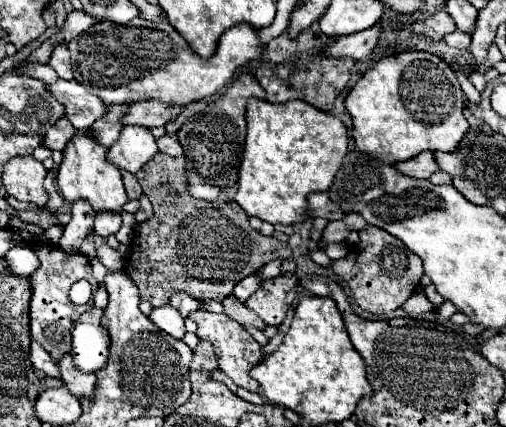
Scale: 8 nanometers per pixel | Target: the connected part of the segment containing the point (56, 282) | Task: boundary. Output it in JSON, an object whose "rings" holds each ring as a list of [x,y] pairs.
{"rings":[[[38,246],[36,252],[40,258],[40,268],[30,276],[30,284],[32,284],[30,334],[32,334],[32,340],[40,342],[46,348],[46,352],[52,356],[52,360],[58,364],[60,356],[70,352],[72,326],[88,308],[92,308],[92,302],[88,302],[86,306],[72,304],[68,298],[68,290],[78,280],[88,280],[92,286],[96,286],[96,280],[92,276],[90,260],[82,254],[72,254],[66,258],[64,252],[60,252],[60,248],[56,246]]]}

